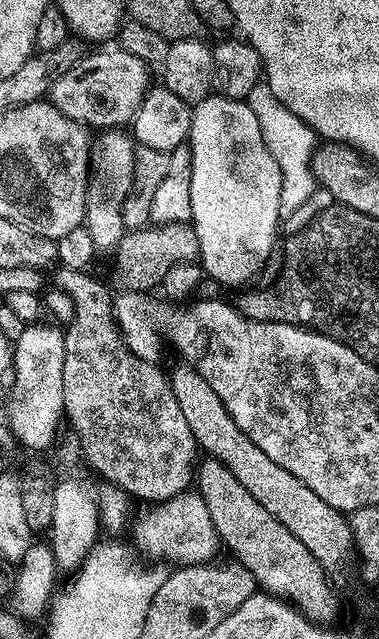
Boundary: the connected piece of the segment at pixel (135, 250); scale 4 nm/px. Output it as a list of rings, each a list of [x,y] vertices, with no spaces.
[[[187,221],[148,225],[124,232],[115,251],[115,269],[112,284],[116,290],[126,293],[150,292],[160,286],[167,269],[181,260],[194,260],[199,254],[199,242],[194,226]]]

